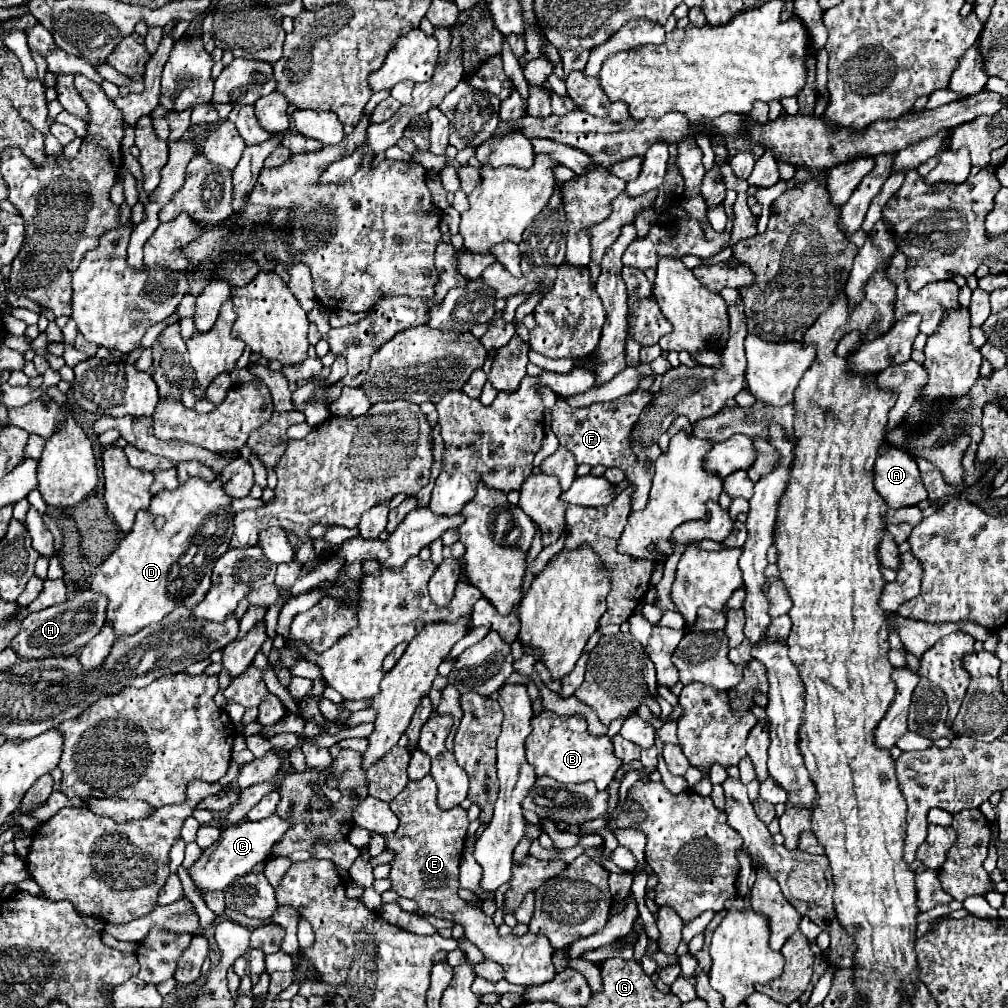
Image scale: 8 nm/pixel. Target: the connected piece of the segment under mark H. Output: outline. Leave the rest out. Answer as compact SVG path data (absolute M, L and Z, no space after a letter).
M91 590L77 594L65 604L45 608L29 614L19 628L19 634L11 640L11 648L19 658L47 658L47 656L71 656L77 654L105 624L105 596L97 596Z

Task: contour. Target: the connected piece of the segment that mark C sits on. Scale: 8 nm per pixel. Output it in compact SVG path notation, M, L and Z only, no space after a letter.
M277 814L267 816L259 822L241 822L237 826L225 828L221 832L221 838L217 844L207 848L203 856L195 862L191 868L191 880L195 882L199 892L213 892L213 890L225 890L237 876L245 876L251 872L255 864L265 862L273 854L273 846L281 842L281 836L291 828L289 818L281 818Z

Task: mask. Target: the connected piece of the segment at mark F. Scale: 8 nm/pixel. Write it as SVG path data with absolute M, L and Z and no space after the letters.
M635 390L623 398L617 398L613 402L599 402L591 404L587 408L571 408L563 398L557 398L555 408L551 410L551 430L559 438L559 444L569 448L575 454L577 464L589 464L597 466L603 464L605 468L615 466L625 470L626 481L637 486L633 498L631 498L631 508L641 510L647 504L647 496L651 490L651 480L653 480L653 464L639 462L637 456L631 450L631 432L633 426L643 412L643 408L651 402L651 394L643 390Z

